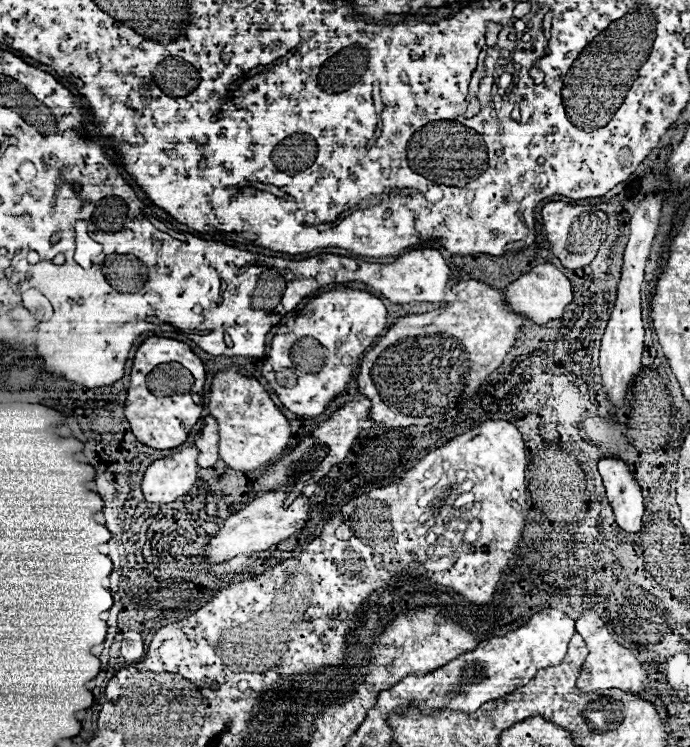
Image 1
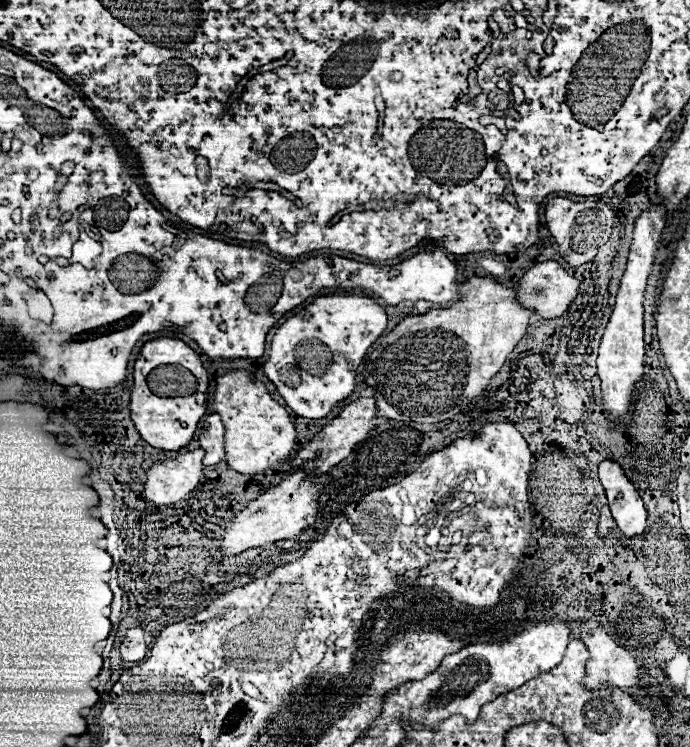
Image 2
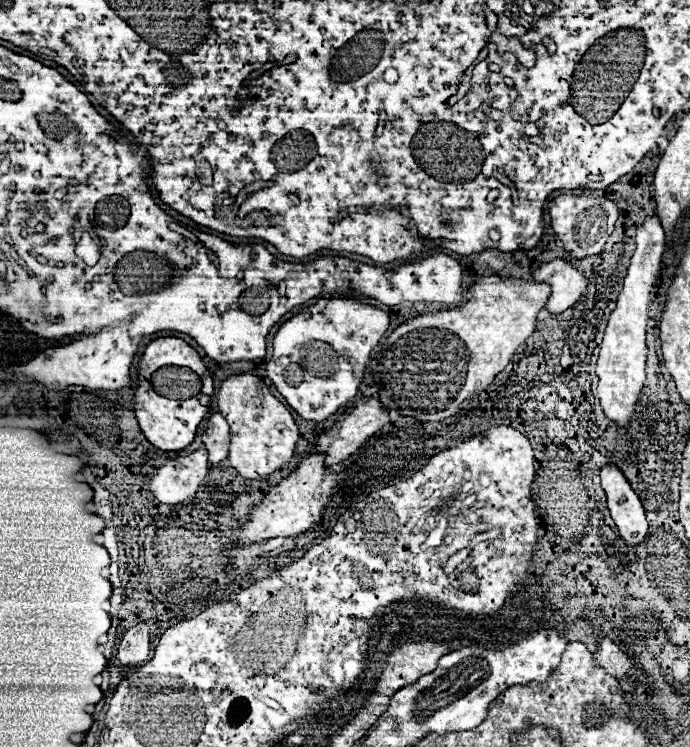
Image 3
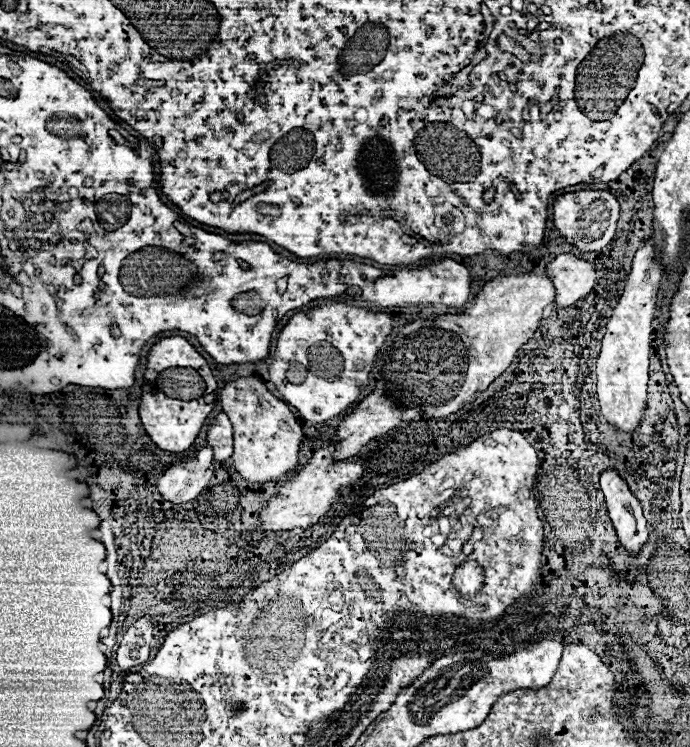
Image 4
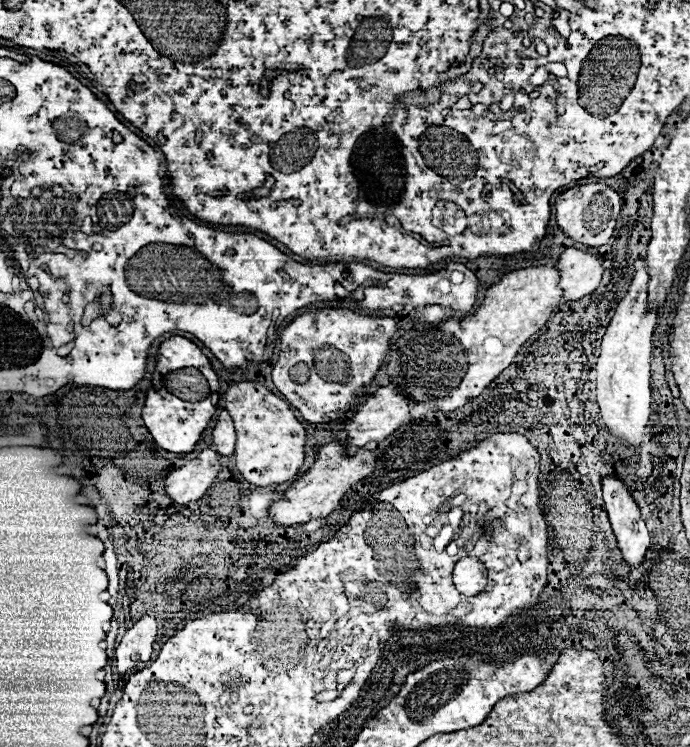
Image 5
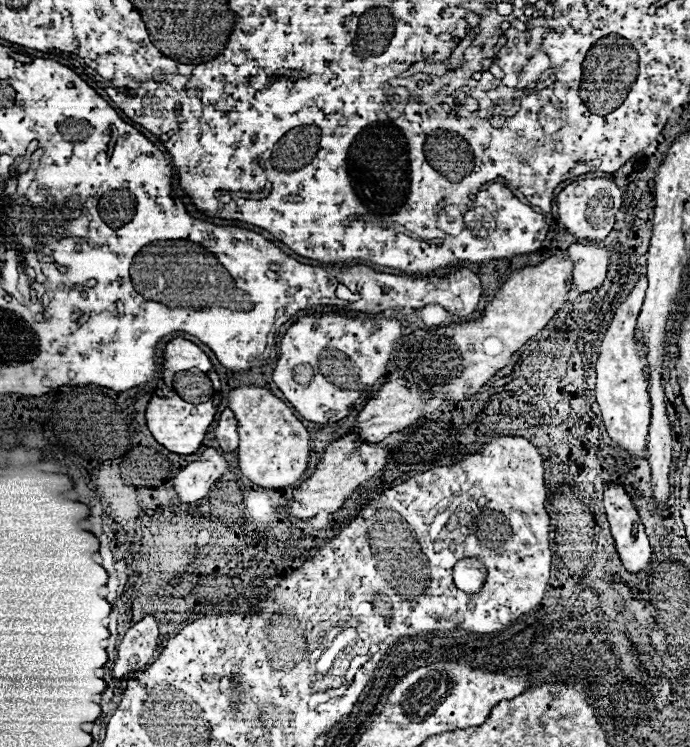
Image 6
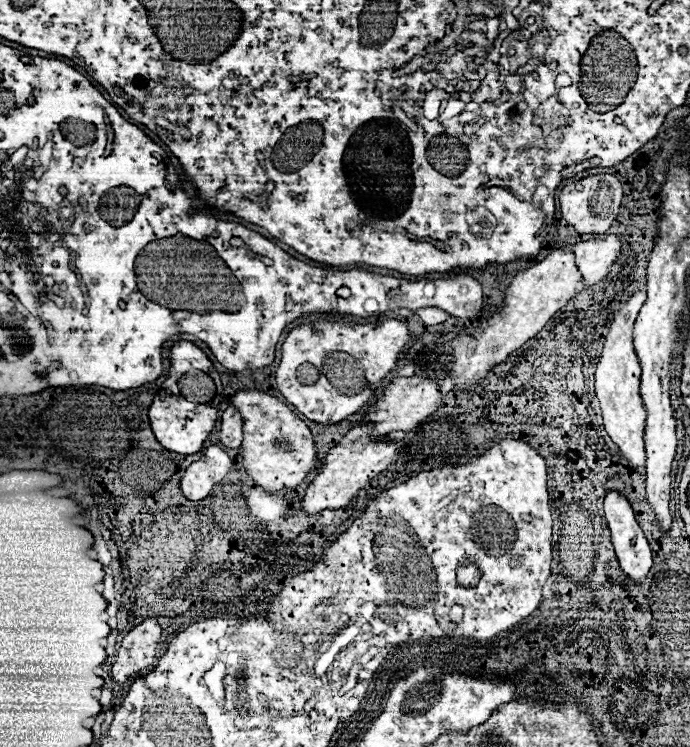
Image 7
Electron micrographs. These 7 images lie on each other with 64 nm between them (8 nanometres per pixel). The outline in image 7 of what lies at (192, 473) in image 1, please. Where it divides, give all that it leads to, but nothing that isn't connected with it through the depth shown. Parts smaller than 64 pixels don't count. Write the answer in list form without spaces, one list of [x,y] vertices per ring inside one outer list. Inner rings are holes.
[[[208,446],[204,456],[186,468],[186,474],[180,480],[180,490],[188,500],[202,500],[230,470],[232,458],[226,454],[224,446]]]

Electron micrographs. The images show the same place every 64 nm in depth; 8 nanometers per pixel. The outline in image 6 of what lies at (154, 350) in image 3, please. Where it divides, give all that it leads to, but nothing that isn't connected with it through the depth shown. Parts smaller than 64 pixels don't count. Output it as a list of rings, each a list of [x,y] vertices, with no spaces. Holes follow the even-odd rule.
[[[174,338],[166,344],[164,348],[164,386],[172,388],[172,378],[176,372],[182,372],[186,368],[196,367],[204,372],[211,380],[216,392],[221,390],[221,382],[218,374],[215,372],[213,365],[208,356],[190,340],[184,338]]]

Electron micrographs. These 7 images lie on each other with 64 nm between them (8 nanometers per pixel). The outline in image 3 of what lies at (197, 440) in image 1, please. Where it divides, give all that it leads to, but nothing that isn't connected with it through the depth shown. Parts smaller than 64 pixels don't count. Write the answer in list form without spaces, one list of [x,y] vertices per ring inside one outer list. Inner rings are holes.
[[[214,414],[208,420],[208,428],[202,434],[202,442],[208,450],[208,462],[220,464],[228,458],[228,446],[230,446],[230,426],[222,414]]]

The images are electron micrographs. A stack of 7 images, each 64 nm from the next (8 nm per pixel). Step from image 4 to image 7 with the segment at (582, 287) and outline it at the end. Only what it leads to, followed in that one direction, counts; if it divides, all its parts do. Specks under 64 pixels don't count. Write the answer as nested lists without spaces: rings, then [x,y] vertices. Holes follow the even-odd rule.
[[[608,234],[578,242],[572,246],[572,250],[576,256],[576,264],[580,266],[584,284],[592,286],[608,276],[610,266],[622,252],[622,240],[616,234]]]

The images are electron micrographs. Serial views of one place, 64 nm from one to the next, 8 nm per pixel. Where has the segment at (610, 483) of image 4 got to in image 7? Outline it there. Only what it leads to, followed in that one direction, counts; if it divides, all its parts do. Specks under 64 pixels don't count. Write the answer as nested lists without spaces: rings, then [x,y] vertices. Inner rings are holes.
[[[608,492],[604,498],[604,512],[620,568],[636,584],[642,584],[652,568],[652,550],[628,500],[618,492]]]

